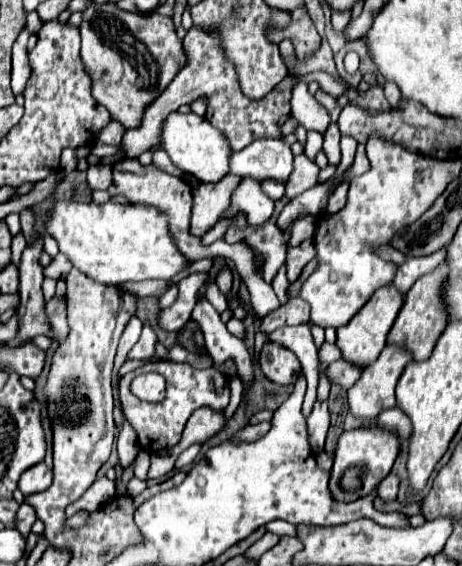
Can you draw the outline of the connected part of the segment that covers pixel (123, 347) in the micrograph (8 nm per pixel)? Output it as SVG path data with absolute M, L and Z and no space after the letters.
M131 317L131 321L127 323L123 335L121 335L121 341L119 341L119 347L117 347L117 355L115 355L115 367L113 367L113 391L119 393L119 369L121 365L127 361L127 353L131 351L131 347L137 343L139 335L141 335L141 319L139 317Z

